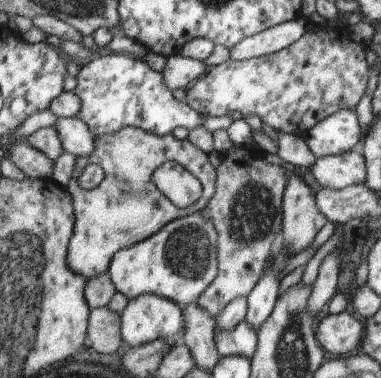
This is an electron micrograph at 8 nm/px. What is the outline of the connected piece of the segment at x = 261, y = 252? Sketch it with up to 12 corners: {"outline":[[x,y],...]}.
{"outline":[[254,144],[223,153],[199,211],[217,232],[217,316],[280,241],[288,176]]}

